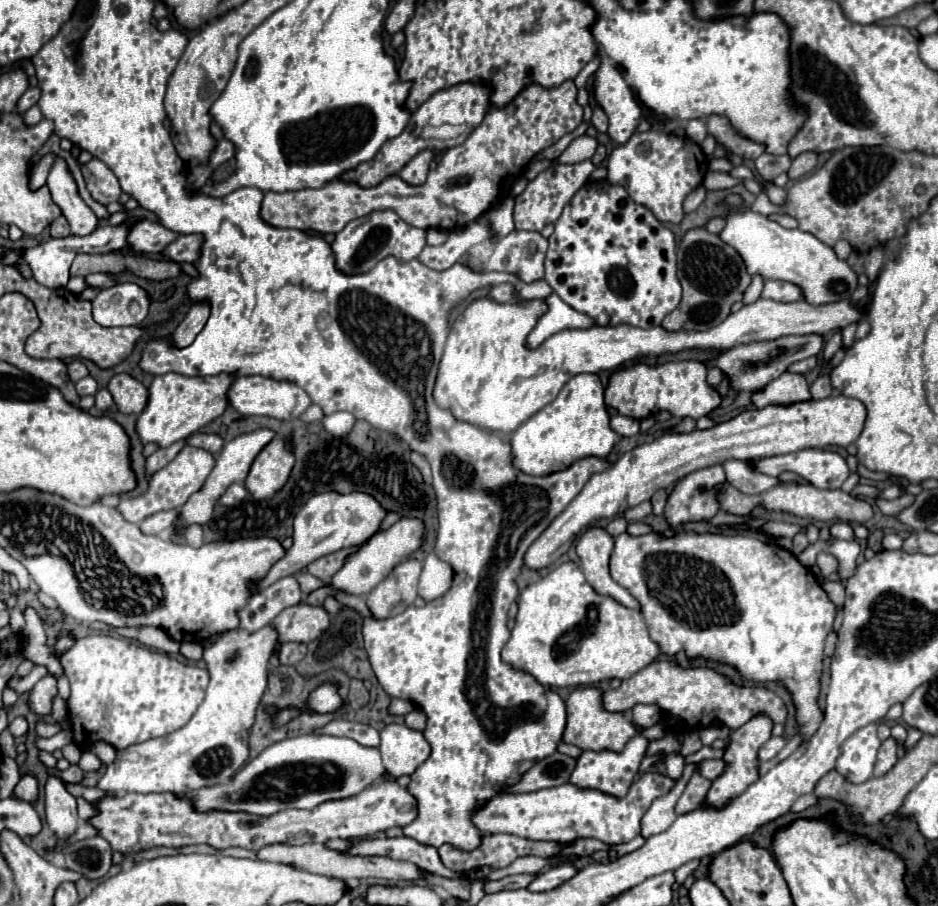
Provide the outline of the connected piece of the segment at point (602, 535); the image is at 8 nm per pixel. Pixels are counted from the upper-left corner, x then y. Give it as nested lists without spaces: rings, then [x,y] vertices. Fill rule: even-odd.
[[[593,526],[587,532],[583,532],[575,546],[575,552],[581,560],[581,570],[589,580],[589,584],[599,594],[611,596],[627,608],[639,608],[639,602],[609,574],[611,550],[613,550],[613,536],[609,536],[607,530],[599,526]]]

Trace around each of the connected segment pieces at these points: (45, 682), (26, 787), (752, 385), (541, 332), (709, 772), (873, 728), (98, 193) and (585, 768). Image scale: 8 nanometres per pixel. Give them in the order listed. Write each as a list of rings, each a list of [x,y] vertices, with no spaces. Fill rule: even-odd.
[[[45,676],[29,690],[27,704],[31,712],[35,712],[37,716],[49,716],[53,714],[55,696],[57,696],[57,680],[55,676]]]
[[[23,774],[21,780],[17,782],[17,786],[13,788],[13,796],[27,800],[27,802],[37,802],[37,796],[39,796],[37,778],[31,776],[31,774]]]
[[[809,334],[809,336],[781,336],[777,340],[763,340],[753,344],[739,344],[737,348],[729,348],[719,352],[717,356],[705,360],[703,364],[707,368],[719,368],[723,376],[729,380],[729,388],[735,392],[753,392],[769,382],[773,382],[777,376],[781,376],[791,364],[805,360],[809,356],[815,356],[823,348],[823,336],[821,334]]]
[[[551,294],[549,298],[545,298],[549,304],[547,314],[537,322],[535,330],[527,336],[527,344],[531,348],[539,346],[545,338],[549,338],[551,334],[563,330],[563,328],[591,328],[595,326],[595,320],[587,314],[581,314],[577,310],[573,310],[569,304],[565,304],[557,294]]]
[[[703,760],[697,764],[697,772],[703,776],[703,778],[717,778],[721,772],[723,772],[723,762],[721,760]]]
[[[867,724],[859,728],[851,738],[843,742],[835,770],[855,784],[869,780],[879,746],[881,740],[877,736],[877,724]]]
[[[93,158],[91,162],[81,166],[81,172],[85,178],[87,190],[91,192],[93,200],[97,200],[99,204],[107,206],[107,204],[119,200],[119,196],[123,194],[117,176],[107,168],[105,162]]]
[[[635,736],[627,742],[623,752],[583,752],[577,758],[577,768],[573,768],[569,782],[577,784],[577,788],[597,788],[599,792],[609,792],[611,796],[625,796],[629,790],[629,784],[633,784],[639,764],[645,756],[649,740],[643,736]]]

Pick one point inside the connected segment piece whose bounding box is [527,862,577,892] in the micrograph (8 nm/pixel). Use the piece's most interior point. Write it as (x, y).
(551, 878)

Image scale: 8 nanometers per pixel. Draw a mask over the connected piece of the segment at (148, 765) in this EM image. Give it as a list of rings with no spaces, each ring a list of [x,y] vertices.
[[[265,626],[257,632],[237,628],[221,634],[221,638],[203,654],[211,680],[207,696],[189,724],[173,734],[117,750],[115,762],[107,766],[107,772],[97,786],[105,792],[185,794],[231,780],[249,758],[247,738],[255,724],[257,706],[267,688],[267,666],[277,642],[277,630],[273,626]]]

